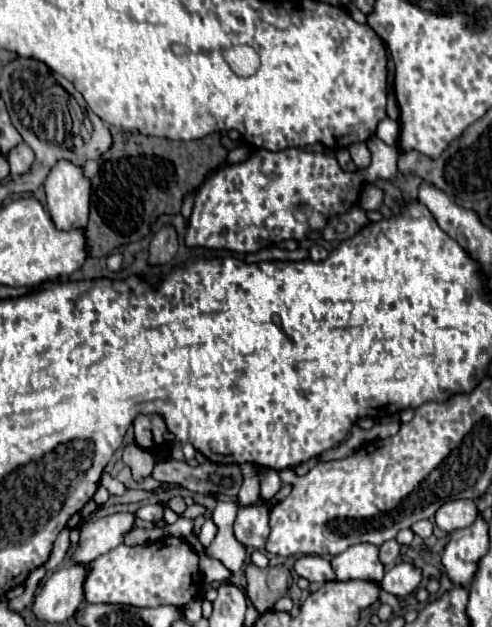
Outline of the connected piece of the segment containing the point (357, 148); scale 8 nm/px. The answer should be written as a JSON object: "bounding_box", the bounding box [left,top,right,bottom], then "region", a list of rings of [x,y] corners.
{"bounding_box":[349,143,371,169],"region":[[[355,143],[349,147],[349,153],[351,153],[351,159],[353,163],[359,167],[359,169],[365,169],[369,163],[371,163],[371,151],[367,147],[367,143]]]}

